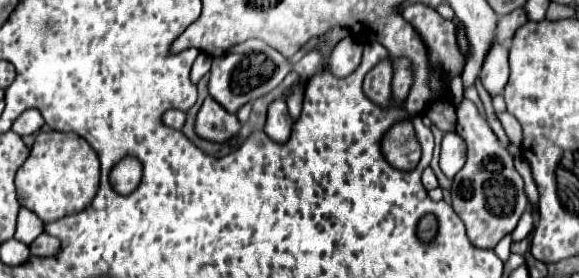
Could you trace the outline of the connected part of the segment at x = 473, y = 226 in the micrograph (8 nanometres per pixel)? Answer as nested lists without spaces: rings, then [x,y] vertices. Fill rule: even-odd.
[[[465,97],[457,105],[457,115],[455,115],[455,105],[451,101],[433,103],[425,111],[425,115],[443,133],[455,131],[455,123],[457,123],[457,135],[463,137],[467,145],[467,161],[453,179],[453,189],[451,189],[453,209],[465,223],[467,237],[471,239],[471,243],[475,247],[493,249],[503,235],[515,229],[521,213],[527,209],[523,179],[513,167],[513,157],[499,143],[499,139],[487,125],[485,117],[477,111],[475,103]]]

